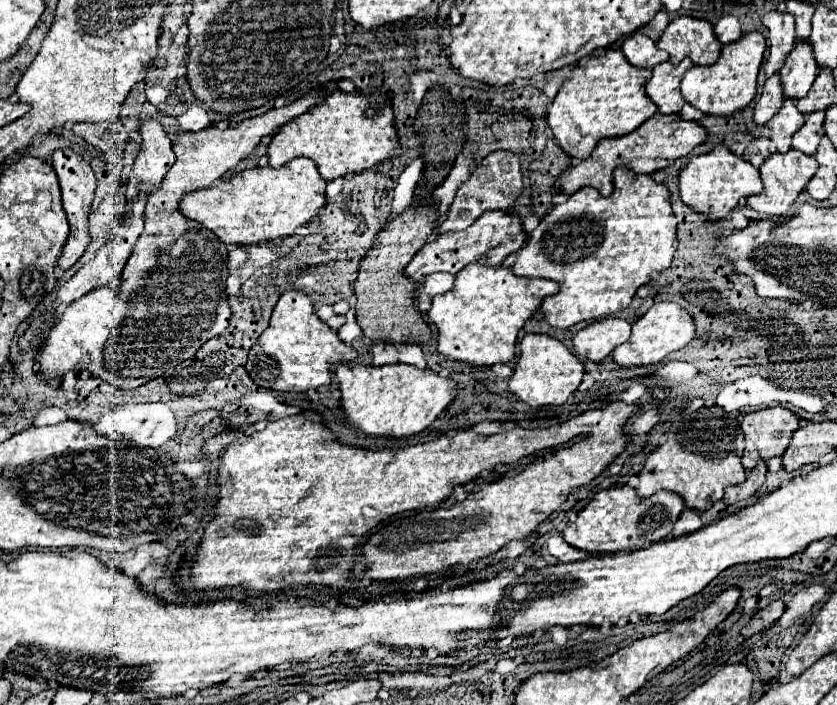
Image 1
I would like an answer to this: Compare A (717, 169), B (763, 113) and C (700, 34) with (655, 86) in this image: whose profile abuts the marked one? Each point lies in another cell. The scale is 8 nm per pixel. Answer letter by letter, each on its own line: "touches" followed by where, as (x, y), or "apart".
A: apart
B: apart
C: touches (682, 60)

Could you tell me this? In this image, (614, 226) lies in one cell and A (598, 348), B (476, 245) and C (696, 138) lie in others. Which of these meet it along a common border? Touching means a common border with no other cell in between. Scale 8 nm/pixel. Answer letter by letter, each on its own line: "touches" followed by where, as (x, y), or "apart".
A: touches (605, 317)
B: touches (524, 245)
C: touches (613, 181)

